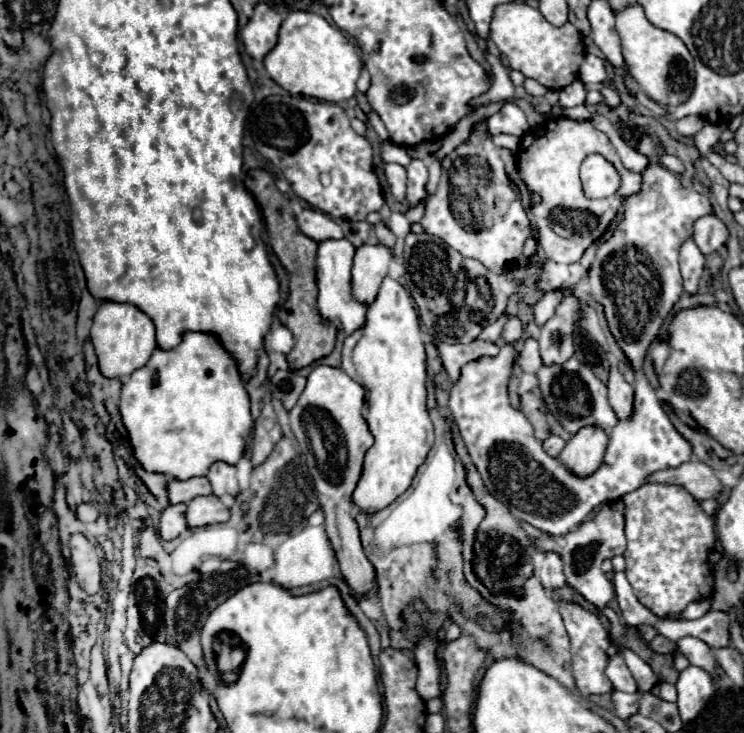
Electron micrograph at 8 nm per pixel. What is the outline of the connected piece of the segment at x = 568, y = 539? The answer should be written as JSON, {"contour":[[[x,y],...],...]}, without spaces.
{"contour":[[[615,500],[615,502],[603,504],[603,508],[595,514],[595,518],[579,524],[575,530],[571,530],[565,536],[561,560],[565,564],[567,584],[599,610],[603,610],[607,606],[607,602],[615,596],[613,584],[609,582],[607,574],[601,572],[601,564],[603,564],[603,560],[619,556],[625,552],[625,532],[623,530],[625,530],[623,502]]]}

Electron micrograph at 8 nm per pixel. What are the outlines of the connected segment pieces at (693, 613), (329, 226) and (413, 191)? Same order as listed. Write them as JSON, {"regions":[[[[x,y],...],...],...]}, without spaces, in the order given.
{"regions":[[[[711,600],[691,602],[683,612],[679,612],[679,614],[669,614],[667,618],[687,618],[687,620],[695,620],[695,618],[701,618],[703,614],[709,612],[709,604],[711,604]]],[[[311,208],[301,210],[301,214],[297,214],[297,224],[303,234],[307,234],[309,238],[313,238],[317,242],[325,242],[331,238],[335,238],[335,240],[343,238],[341,226],[331,216],[323,214],[319,210],[311,210]]],[[[411,160],[407,168],[407,206],[415,206],[425,196],[427,168],[421,160]]]]}

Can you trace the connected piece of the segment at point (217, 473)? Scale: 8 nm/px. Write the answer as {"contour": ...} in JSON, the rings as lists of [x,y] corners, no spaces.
{"contour":[[[223,462],[213,464],[209,474],[207,474],[207,480],[211,482],[211,488],[213,488],[215,496],[223,496],[223,494],[237,496],[239,494],[237,468],[235,466],[229,466],[229,464],[223,464]]]}

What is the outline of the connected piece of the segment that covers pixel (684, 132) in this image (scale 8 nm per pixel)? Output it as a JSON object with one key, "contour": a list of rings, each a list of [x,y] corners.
{"contour":[[[685,116],[675,122],[675,130],[685,138],[693,138],[705,124],[707,124],[707,120],[701,116]]]}

